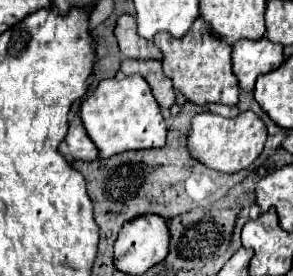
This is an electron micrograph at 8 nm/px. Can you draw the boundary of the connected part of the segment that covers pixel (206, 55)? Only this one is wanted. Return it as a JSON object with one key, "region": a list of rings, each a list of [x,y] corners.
{"region":[[[198,18],[184,38],[172,38],[168,32],[154,36],[154,44],[162,52],[162,64],[168,78],[172,78],[174,88],[186,96],[188,102],[206,106],[210,102],[236,106],[238,104],[238,80],[232,72],[232,46],[214,36],[206,24]]]}

